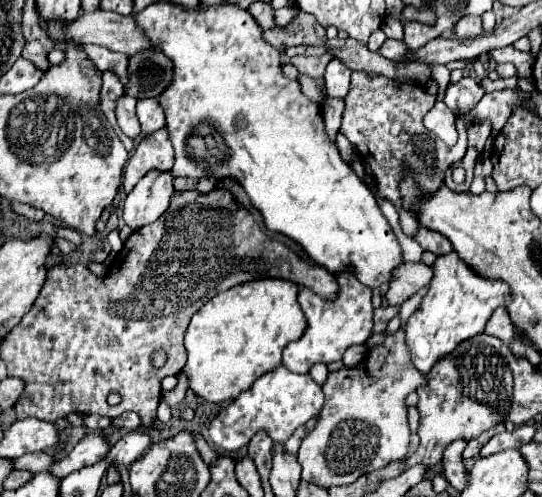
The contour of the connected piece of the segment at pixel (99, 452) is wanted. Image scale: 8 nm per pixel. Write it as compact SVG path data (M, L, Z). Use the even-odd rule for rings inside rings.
M91 431L91 433L87 433L87 435L75 445L75 449L73 449L67 457L59 459L59 461L51 467L51 473L53 473L55 477L61 477L61 479L63 479L63 477L67 477L69 473L73 473L73 471L77 471L77 469L81 469L81 467L99 463L101 459L105 459L105 455L107 455L109 449L111 449L109 439L107 439L103 433Z

